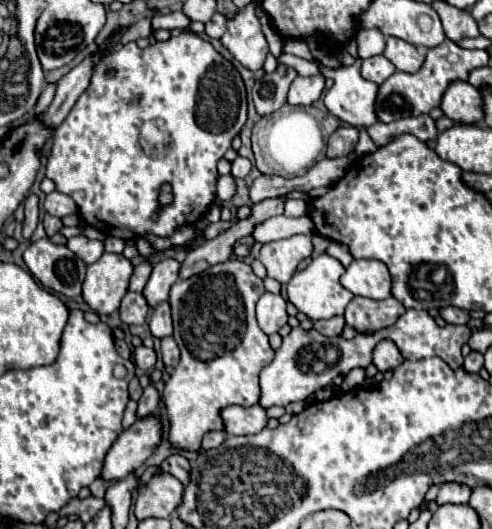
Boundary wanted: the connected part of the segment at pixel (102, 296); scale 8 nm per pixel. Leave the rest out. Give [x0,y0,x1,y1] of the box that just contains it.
[82,253,134,315]

